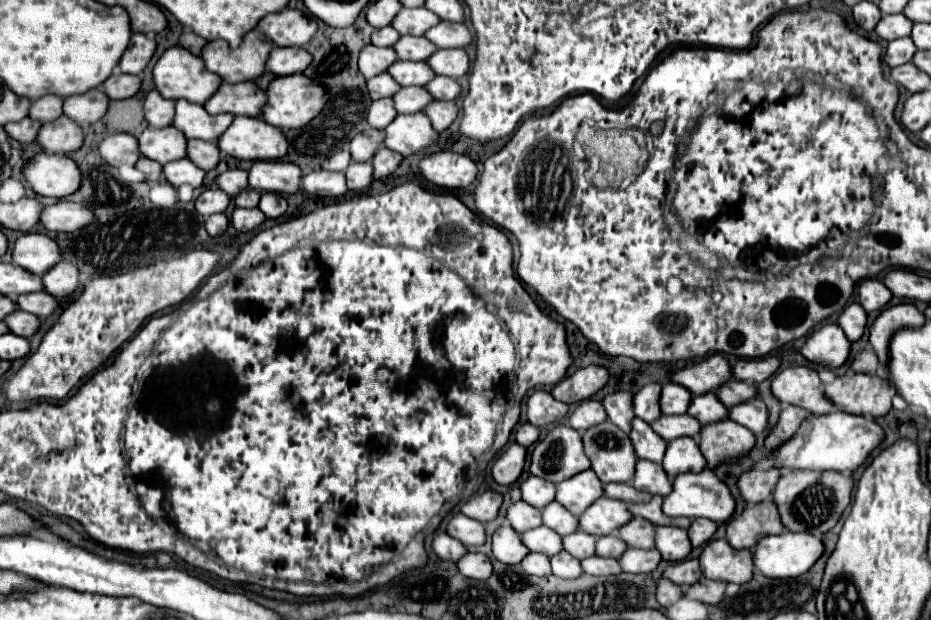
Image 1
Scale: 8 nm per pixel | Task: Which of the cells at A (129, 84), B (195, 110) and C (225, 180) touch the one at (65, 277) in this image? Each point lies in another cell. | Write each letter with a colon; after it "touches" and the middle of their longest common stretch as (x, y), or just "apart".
A: apart
B: apart
C: apart

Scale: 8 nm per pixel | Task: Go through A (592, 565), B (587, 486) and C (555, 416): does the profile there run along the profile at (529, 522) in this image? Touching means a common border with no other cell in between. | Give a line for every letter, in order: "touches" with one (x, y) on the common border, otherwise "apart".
A: apart
B: apart
C: apart

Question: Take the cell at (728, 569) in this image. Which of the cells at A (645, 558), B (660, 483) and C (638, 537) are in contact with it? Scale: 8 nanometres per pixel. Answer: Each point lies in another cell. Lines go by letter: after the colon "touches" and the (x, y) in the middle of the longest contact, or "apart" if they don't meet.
A: apart
B: apart
C: apart

